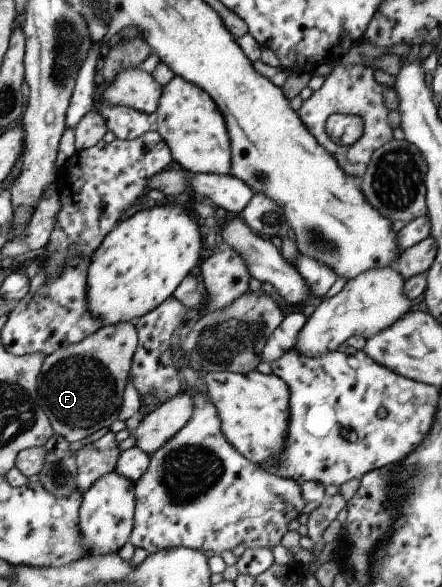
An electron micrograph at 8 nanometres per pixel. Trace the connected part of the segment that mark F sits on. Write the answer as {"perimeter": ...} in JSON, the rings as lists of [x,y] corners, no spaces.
{"perimeter":[[[130,321],[103,326],[102,330],[97,331],[85,341],[47,356],[41,377],[38,379],[38,389],[41,405],[45,412],[49,413],[54,434],[65,437],[73,445],[87,437],[99,436],[111,427],[113,421],[119,419],[122,395],[126,390],[130,364],[136,346],[137,331],[133,322]]]}

